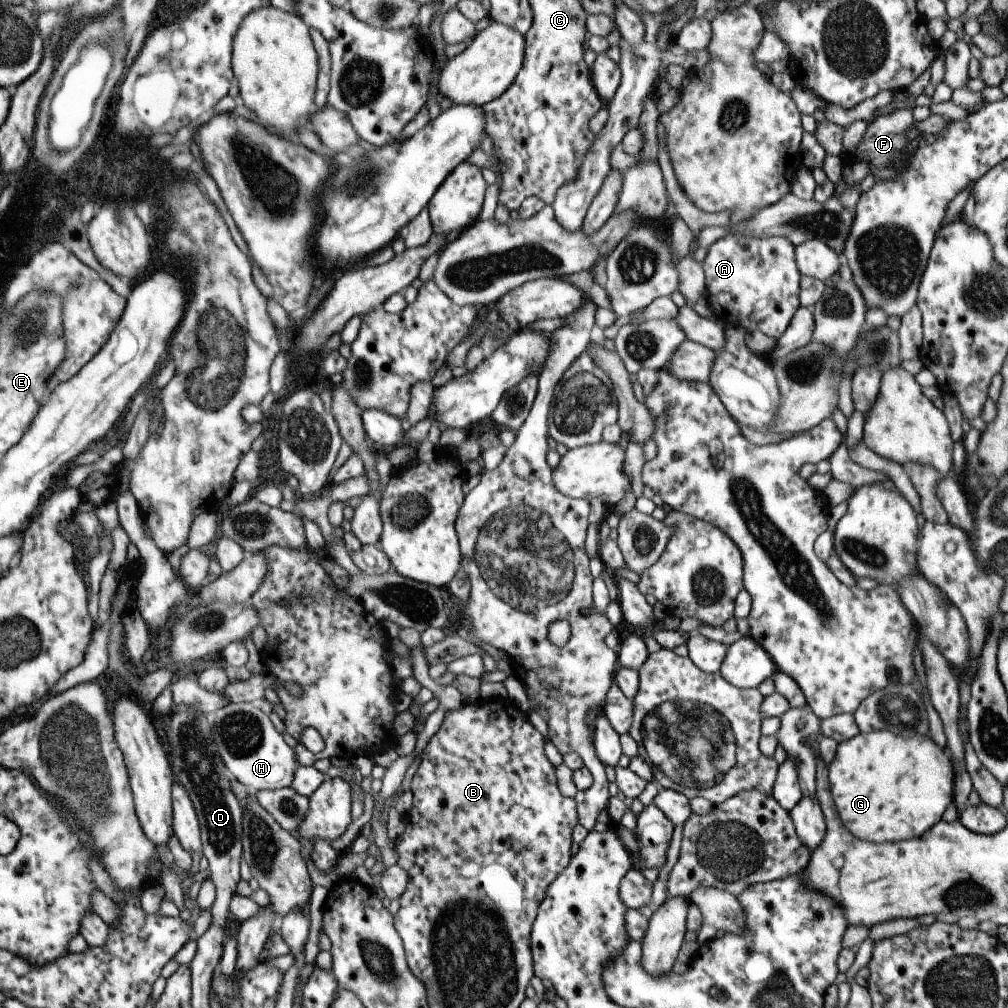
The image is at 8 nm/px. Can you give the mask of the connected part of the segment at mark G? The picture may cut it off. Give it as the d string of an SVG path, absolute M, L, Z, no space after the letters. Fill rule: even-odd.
M873 730L869 733L858 733L848 740L837 743L832 762L827 766L827 782L829 782L829 793L832 802L835 804L836 814L847 832L851 832L855 838L863 841L897 842L897 840L907 840L907 838L919 838L919 834L923 834L925 830L930 830L931 826L940 821L944 810L952 802L954 774L949 753L945 749L939 748L931 740L929 731L925 736L919 736L919 734L915 734L915 736L897 736L891 730Z

